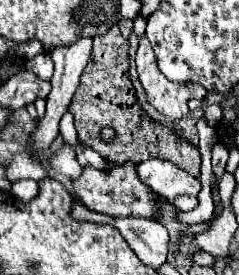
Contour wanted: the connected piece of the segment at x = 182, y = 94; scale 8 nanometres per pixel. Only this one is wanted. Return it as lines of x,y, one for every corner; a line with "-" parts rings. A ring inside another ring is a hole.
143,35
139,37
139,49
135,57
139,81
145,89
147,103
155,107
161,115
169,117
173,123
179,123
183,117
189,115
189,99
205,97
205,89
201,85
181,85
181,83
171,83
165,79
165,75
157,69
157,61
153,55
153,49
149,45
149,39

